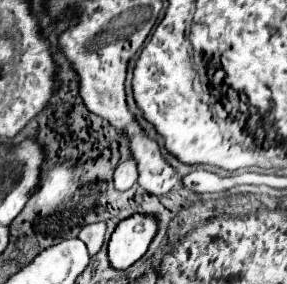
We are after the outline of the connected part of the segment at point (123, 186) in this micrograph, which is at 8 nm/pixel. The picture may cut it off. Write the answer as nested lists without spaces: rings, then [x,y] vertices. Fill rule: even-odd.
[[[128,159],[124,163],[120,163],[114,171],[114,189],[116,191],[126,191],[134,185],[134,181],[138,179],[138,171],[136,171],[136,161]]]

